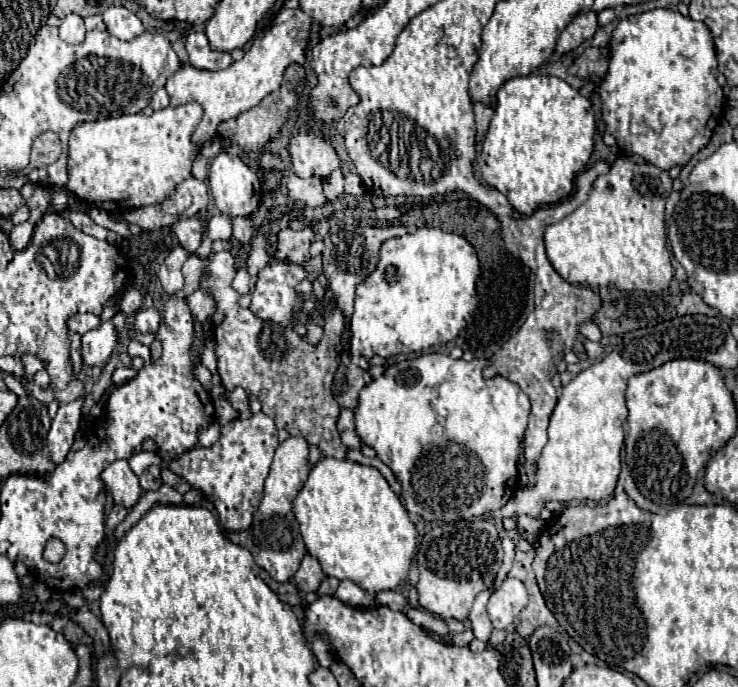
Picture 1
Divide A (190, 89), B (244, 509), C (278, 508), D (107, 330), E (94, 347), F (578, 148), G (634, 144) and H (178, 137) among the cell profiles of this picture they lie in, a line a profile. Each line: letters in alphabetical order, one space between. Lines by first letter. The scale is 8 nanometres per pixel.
A
B
C
D E
F
G
H

